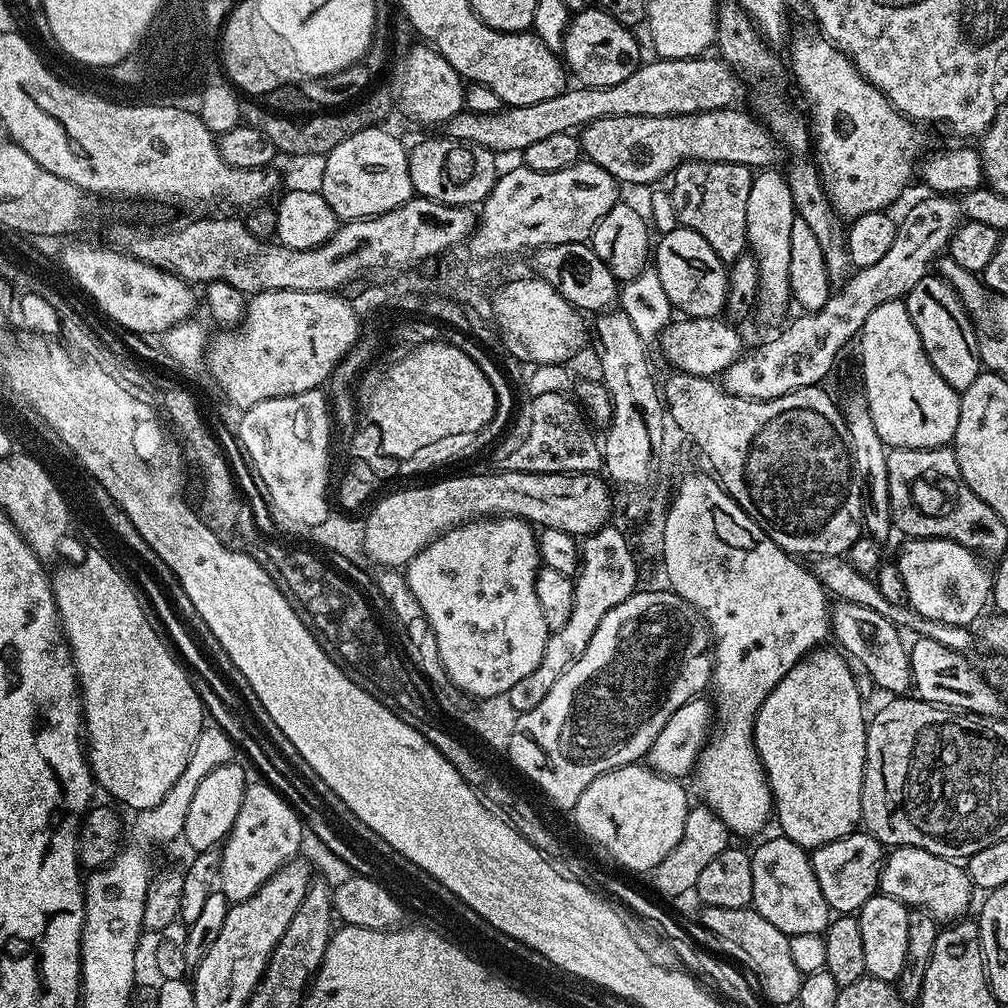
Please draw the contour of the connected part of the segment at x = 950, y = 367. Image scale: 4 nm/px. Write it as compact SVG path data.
M929 274L914 286L903 299L906 310L910 314L910 322L914 322L914 330L918 330L918 338L922 338L922 346L938 374L950 382L950 386L962 393L978 378L982 371L980 363L980 339L976 337L976 328L962 306L958 294L948 285L948 281L939 274Z

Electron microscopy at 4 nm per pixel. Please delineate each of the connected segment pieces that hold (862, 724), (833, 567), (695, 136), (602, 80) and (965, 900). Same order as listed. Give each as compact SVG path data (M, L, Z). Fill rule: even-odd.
M821 646L802 657L784 675L782 682L770 690L766 702L762 702L758 710L754 726L756 749L766 783L772 791L774 816L780 819L779 831L805 850L821 848L826 842L849 836L857 831L862 820L860 795L868 733L866 712L864 716L864 700L852 673L852 664L839 651L836 652L831 652L828 646Z
M817 556L811 561L810 567L825 592L835 597L837 601L845 600L857 606L866 606L867 609L874 610L875 613L888 618L900 630L909 628L912 634L933 638L936 642L942 643L942 645L955 652L967 653L972 640L974 644L973 633L971 636L971 629L965 625L934 622L933 619L922 618L922 614L918 614L907 604L895 605L888 602L882 596L882 591L877 586L875 579L869 573L857 571L852 562L844 556Z
M733 106L731 108L719 108L718 110L710 110L709 112L695 112L694 114L686 114L685 116L607 116L606 118L598 118L594 122L590 122L579 133L578 139L583 155L587 159L591 160L593 164L602 166L602 170L606 170L611 176L615 178L621 185L624 184L652 184L655 180L660 180L671 177L675 173L676 169L681 164L685 164L687 160L705 160L706 162L726 162L727 164L741 164L747 168L753 170L768 170L780 160L782 156L782 149L777 140L772 136L772 133L768 131L768 128L757 119L751 111L739 112L739 107Z
M590 7L585 12L575 13L568 22L568 29L565 30L564 47L562 49L562 60L567 71L577 76L579 83L586 88L605 88L614 86L618 82L630 78L634 70L640 67L642 57L640 57L640 44L635 40L633 29L627 28L624 24L619 24L610 14L606 14L598 7Z
M896 846L887 853L879 891L909 908L926 910L937 922L955 922L967 913L964 911L972 900L974 885L963 863L930 854L930 850Z

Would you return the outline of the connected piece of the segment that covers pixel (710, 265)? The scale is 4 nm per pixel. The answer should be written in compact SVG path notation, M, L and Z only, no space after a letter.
M679 226L663 233L659 239L654 244L654 269L673 309L685 317L719 317L724 312L728 293L728 268L718 254L714 254L710 242L706 242L702 234Z

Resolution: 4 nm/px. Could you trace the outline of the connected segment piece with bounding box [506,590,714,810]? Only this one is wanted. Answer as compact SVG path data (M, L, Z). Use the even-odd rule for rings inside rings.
M637 590L626 602L614 606L614 610L598 622L598 630L594 630L594 638L590 638L586 650L582 650L582 654L573 659L570 670L554 682L550 694L546 694L534 710L519 713L506 756L560 808L575 809L582 790L586 790L594 778L643 761L662 726L670 722L670 714L674 714L678 706L697 699L703 693L700 691L709 687L714 667L710 649L714 641L708 622L690 601L674 591L663 591Z

